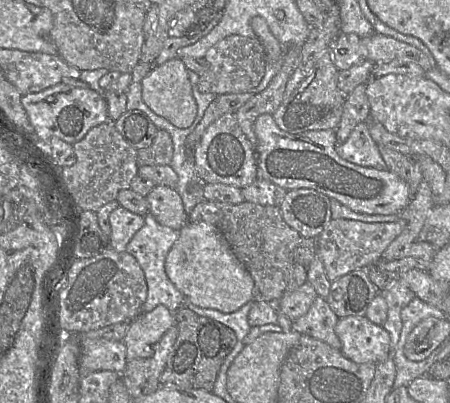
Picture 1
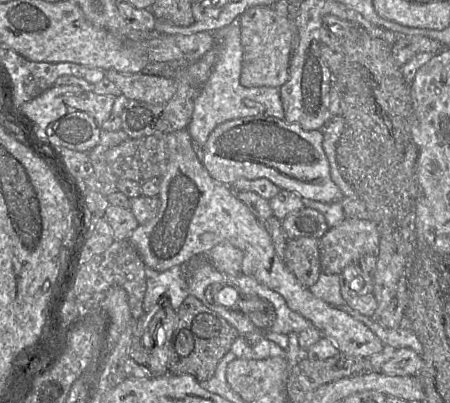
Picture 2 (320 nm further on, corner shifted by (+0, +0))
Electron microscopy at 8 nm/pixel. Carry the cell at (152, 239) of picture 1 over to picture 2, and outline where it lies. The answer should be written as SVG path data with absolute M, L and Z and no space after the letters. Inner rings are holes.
M145 265L147 289L143 300L143 310L153 310L161 299L168 299L177 311L189 295L187 274L184 266L176 265L159 272Z

